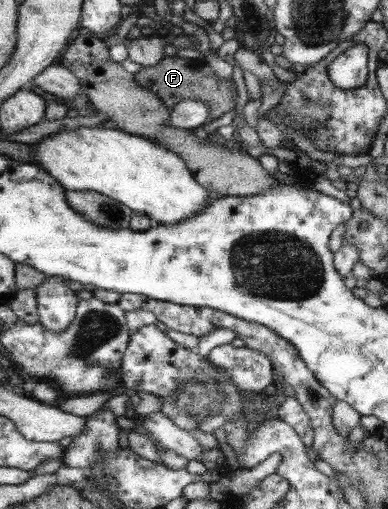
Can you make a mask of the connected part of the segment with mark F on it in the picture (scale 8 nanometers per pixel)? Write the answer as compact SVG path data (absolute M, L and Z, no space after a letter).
M166 56L157 65L153 67L141 68L134 73L137 83L141 87L149 87L151 91L157 94L165 104L165 107L171 109L182 99L199 99L207 101L210 120L217 119L229 111L233 111L238 98L237 86L232 77L221 78L215 74L211 65L205 59L189 59L180 56Z

